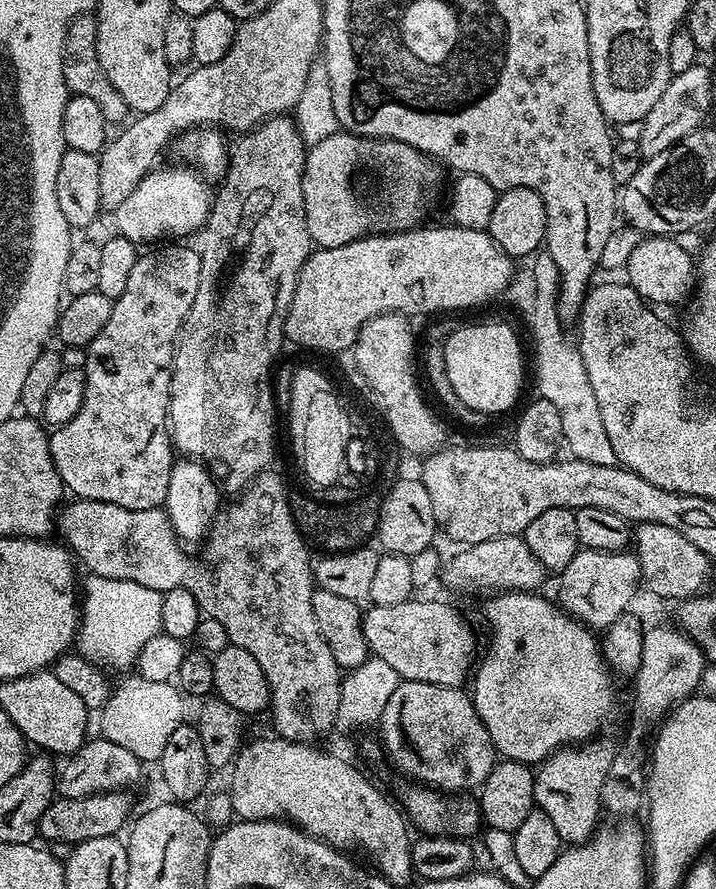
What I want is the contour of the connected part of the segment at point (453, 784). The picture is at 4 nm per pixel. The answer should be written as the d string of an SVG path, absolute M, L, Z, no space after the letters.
M401 680L394 694L390 694L386 710L382 710L379 728L378 740L389 762L398 771L413 776L413 781L445 794L479 789L498 762L490 734L463 687Z

